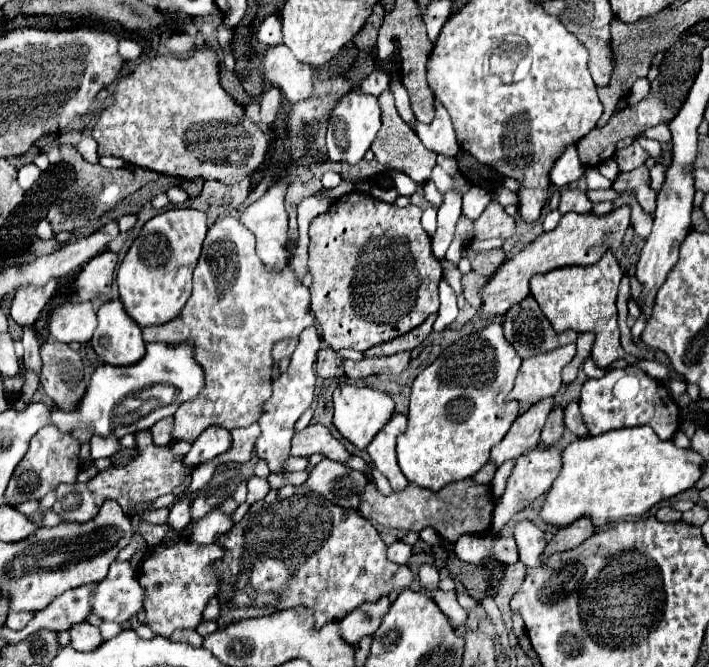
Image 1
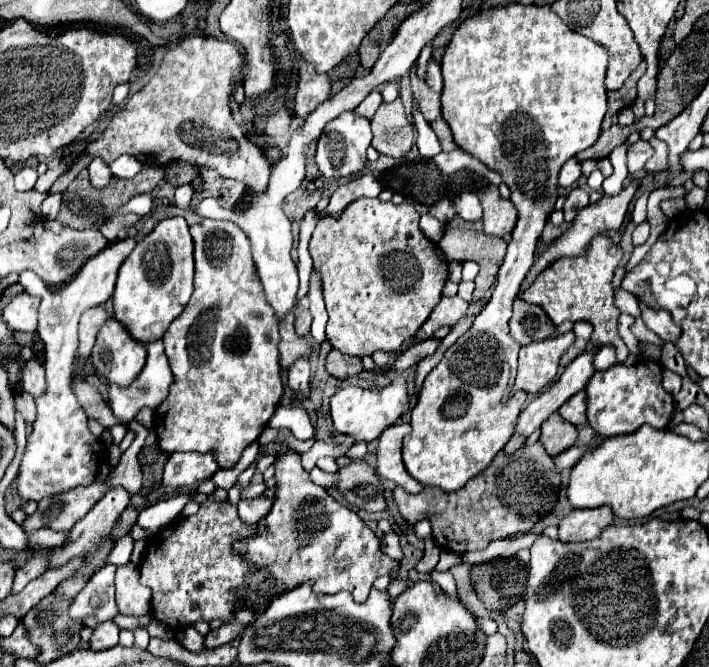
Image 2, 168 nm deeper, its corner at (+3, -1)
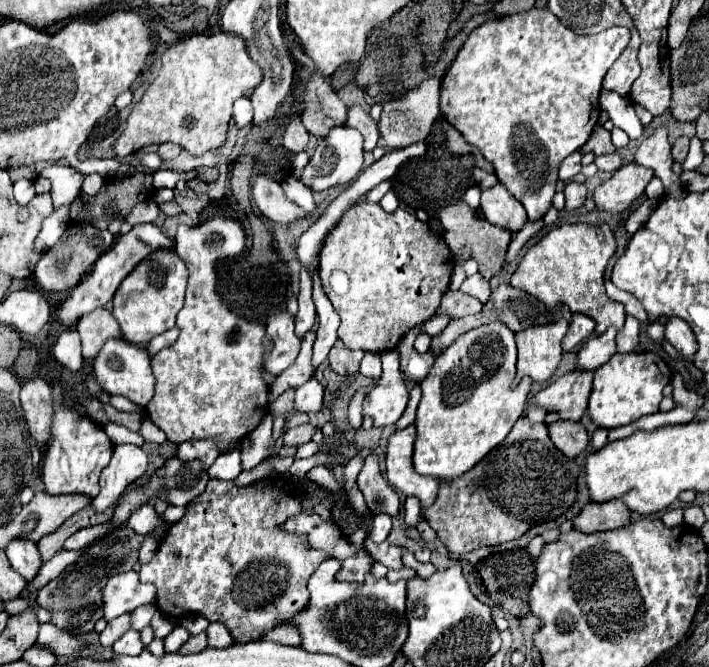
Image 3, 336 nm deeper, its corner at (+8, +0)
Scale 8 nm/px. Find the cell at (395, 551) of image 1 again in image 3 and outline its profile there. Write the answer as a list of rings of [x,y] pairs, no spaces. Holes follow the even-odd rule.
[[[376,514],[372,518],[372,530],[370,530],[370,538],[374,542],[384,542],[390,534],[392,528],[392,518],[388,514]]]

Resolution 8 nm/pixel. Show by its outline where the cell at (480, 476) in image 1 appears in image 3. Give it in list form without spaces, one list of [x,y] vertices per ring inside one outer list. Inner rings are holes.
[[[572,370],[570,374],[560,376],[556,382],[540,390],[530,402],[540,404],[542,408],[556,410],[564,420],[578,422],[588,406],[588,394],[592,390],[592,370]]]

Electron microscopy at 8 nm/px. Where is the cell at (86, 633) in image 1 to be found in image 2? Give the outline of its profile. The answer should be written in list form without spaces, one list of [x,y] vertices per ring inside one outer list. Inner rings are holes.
[[[111,621],[109,623],[101,623],[91,633],[89,649],[93,649],[93,651],[111,649],[111,647],[117,645],[117,637],[119,637],[119,627],[115,623],[111,623]]]

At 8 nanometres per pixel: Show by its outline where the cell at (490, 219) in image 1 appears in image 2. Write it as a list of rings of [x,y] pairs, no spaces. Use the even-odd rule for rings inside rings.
[[[489,185],[479,193],[481,205],[483,205],[483,231],[491,237],[505,237],[513,231],[517,221],[517,211],[511,201],[501,199],[495,185]]]

